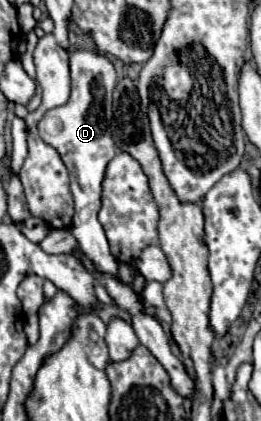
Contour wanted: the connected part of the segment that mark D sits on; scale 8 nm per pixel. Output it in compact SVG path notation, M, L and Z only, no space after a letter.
M75 49L69 55L69 69L71 69L71 97L65 105L51 109L39 121L39 135L41 139L55 147L69 171L71 191L75 197L75 215L71 231L79 241L79 251L93 263L95 271L117 277L119 279L119 263L109 251L109 243L101 223L97 221L97 211L101 207L101 179L105 177L105 167L109 159L117 153L113 135L109 131L113 111L111 111L111 97L113 87L117 85L117 73L113 63L89 49Z

